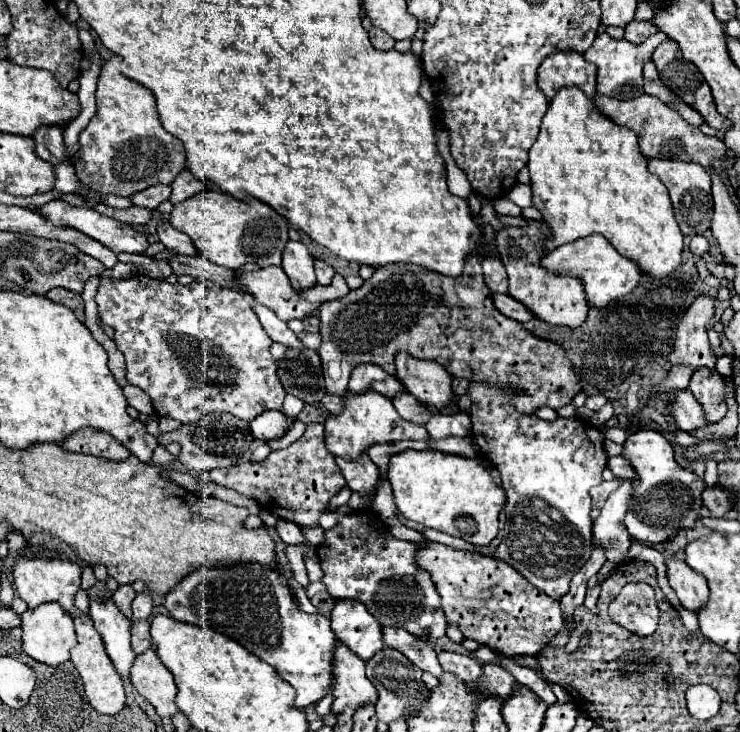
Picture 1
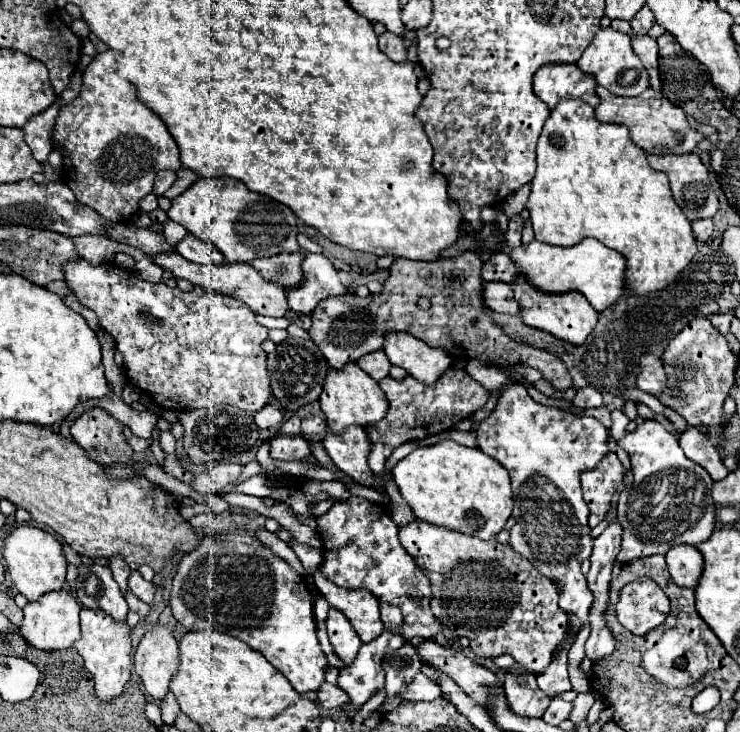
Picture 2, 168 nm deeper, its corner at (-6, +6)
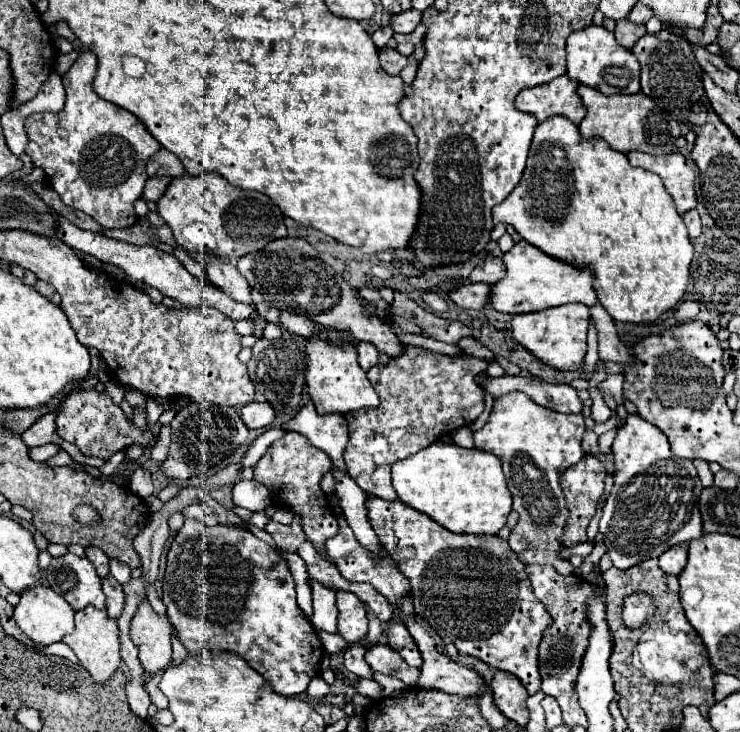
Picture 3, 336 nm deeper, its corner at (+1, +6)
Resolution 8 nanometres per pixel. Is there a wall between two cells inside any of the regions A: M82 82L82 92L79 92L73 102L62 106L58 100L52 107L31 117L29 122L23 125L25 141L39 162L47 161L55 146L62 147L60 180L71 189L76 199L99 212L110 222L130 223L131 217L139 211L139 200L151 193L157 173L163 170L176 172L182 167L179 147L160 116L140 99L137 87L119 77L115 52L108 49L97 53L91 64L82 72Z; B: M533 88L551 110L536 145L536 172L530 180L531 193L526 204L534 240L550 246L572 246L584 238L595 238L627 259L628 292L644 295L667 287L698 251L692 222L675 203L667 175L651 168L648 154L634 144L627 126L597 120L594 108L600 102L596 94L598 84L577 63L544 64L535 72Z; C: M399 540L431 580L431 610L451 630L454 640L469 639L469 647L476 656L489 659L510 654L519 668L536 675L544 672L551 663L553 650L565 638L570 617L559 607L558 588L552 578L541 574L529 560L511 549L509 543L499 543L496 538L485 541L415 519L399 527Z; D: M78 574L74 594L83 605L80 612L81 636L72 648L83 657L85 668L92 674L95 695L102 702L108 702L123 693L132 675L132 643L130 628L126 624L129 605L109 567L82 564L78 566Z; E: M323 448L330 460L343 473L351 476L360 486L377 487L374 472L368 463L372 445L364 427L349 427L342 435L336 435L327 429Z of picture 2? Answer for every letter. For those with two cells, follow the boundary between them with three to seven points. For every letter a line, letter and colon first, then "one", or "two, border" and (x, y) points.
A: two, border (62, 106), (56, 115), (52, 133), (52, 142), (55, 145)
B: two, border (593, 108), (580, 97), (562, 97), (550, 109)
C: one
D: two, border (83, 607), (100, 608), (116, 621), (125, 623)
E: one

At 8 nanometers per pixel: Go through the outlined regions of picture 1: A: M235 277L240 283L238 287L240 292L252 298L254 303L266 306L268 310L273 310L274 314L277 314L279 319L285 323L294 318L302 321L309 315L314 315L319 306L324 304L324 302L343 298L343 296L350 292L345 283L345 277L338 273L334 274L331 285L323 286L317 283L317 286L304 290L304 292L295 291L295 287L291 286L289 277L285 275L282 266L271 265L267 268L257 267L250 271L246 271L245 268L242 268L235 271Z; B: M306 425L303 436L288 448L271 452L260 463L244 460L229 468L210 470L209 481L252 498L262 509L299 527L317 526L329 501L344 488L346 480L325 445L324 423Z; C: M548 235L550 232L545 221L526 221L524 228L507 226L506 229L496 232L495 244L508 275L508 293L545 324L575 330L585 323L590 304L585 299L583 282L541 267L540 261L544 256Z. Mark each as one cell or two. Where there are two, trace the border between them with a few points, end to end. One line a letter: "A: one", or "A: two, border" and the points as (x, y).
A: one
B: one
C: one

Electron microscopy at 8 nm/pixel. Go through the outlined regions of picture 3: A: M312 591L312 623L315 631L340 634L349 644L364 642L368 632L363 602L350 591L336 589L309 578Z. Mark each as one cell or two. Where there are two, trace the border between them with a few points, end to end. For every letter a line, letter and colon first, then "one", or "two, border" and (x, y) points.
A: two, border (337, 591), (335, 593), (337, 632)

